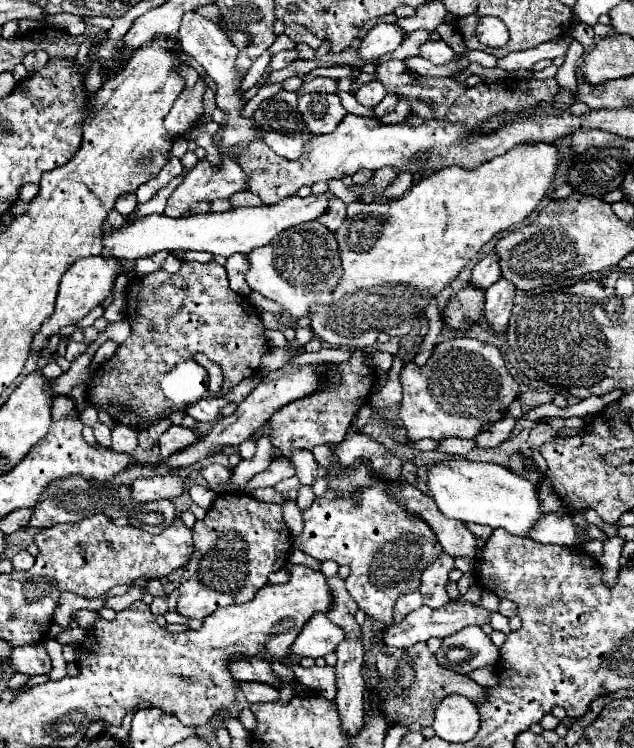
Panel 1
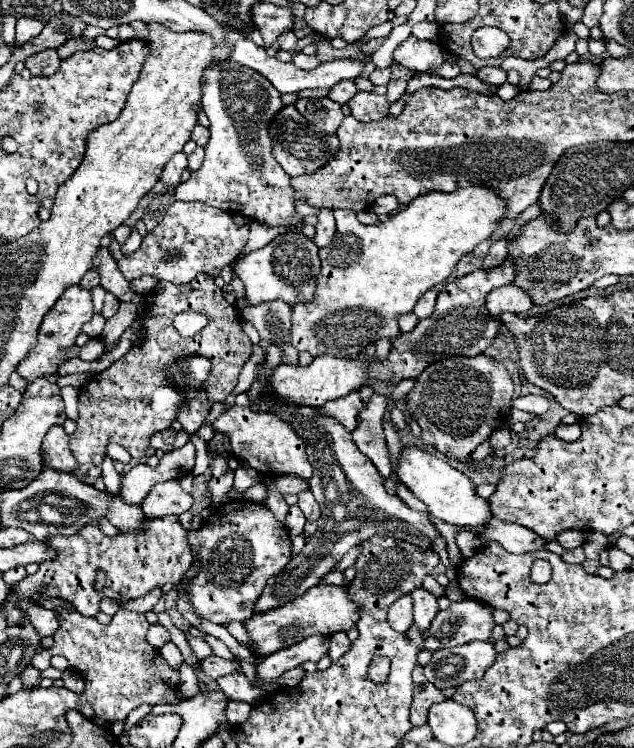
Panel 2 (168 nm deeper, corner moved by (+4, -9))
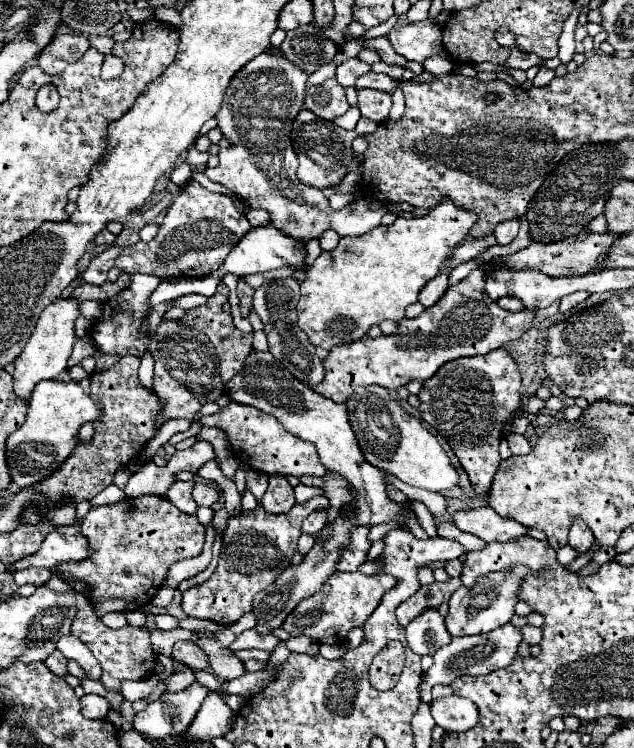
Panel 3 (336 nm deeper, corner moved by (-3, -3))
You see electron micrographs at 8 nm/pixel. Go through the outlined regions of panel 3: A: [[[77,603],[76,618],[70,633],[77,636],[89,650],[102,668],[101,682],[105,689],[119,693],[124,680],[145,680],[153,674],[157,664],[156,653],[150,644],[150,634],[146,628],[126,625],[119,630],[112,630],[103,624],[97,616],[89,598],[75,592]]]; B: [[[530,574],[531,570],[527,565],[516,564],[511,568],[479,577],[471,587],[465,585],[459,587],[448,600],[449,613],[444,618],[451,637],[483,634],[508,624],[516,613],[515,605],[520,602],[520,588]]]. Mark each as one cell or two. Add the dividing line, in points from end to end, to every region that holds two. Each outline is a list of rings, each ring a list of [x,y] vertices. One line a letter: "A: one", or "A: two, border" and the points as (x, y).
A: one
B: one

